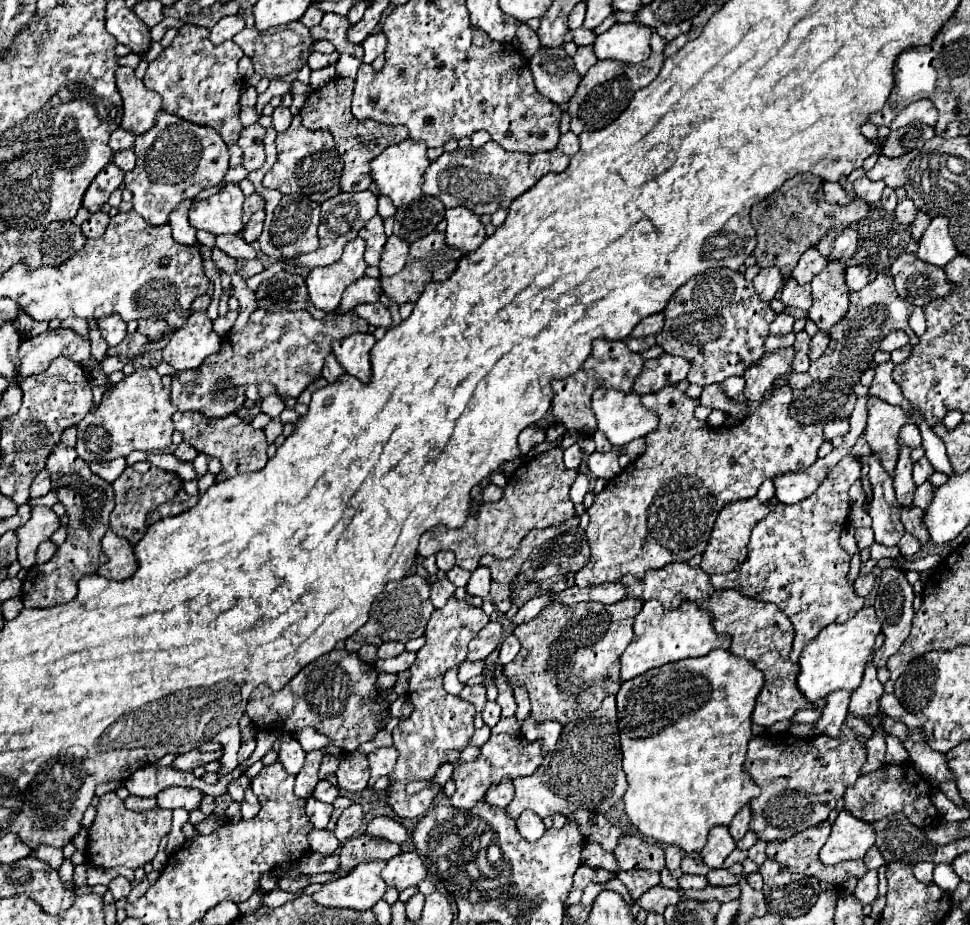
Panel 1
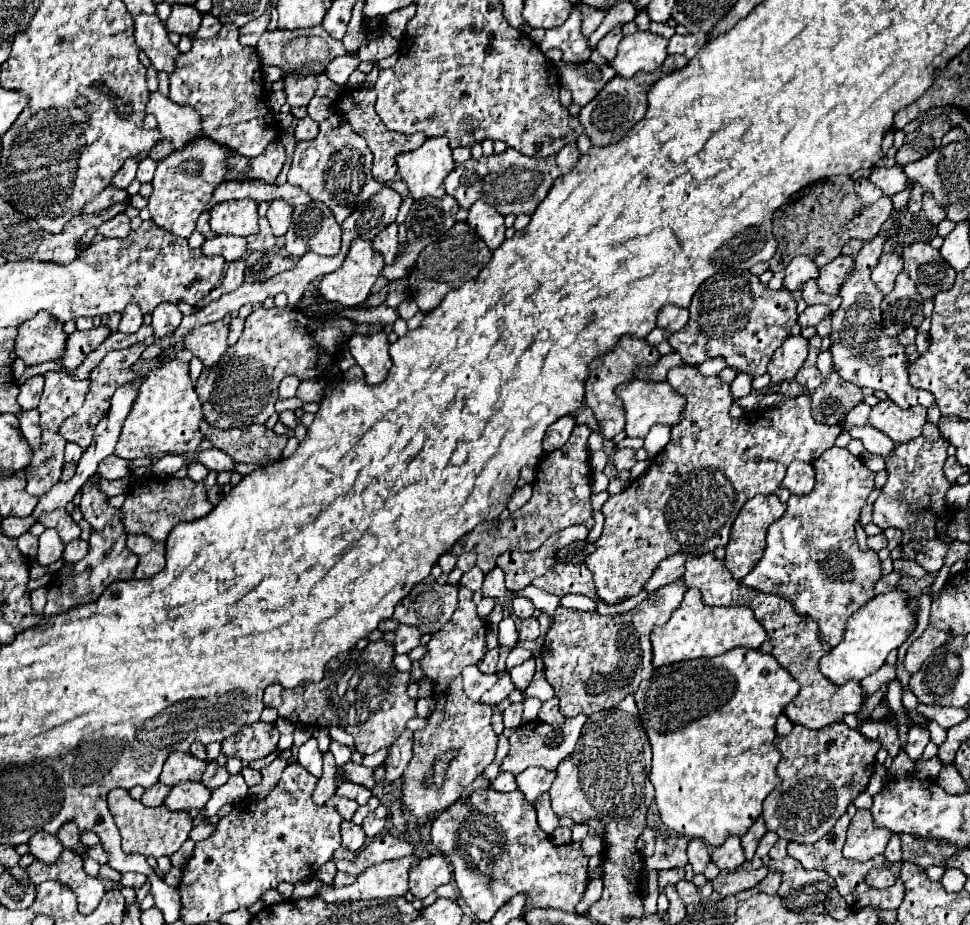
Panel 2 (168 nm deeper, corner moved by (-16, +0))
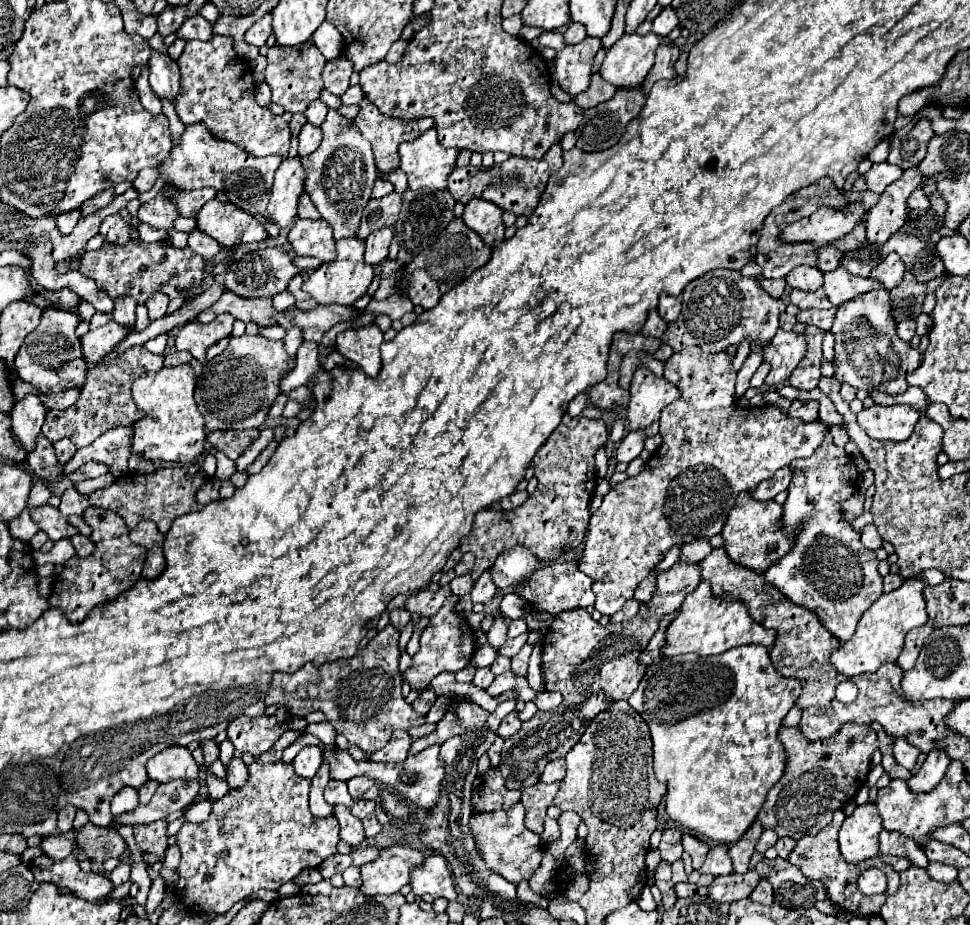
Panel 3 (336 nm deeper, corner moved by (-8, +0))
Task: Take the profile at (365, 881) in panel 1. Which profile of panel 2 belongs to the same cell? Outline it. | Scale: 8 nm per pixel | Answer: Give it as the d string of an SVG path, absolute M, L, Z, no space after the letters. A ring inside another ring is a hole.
M406 856L368 868L354 884L344 888L332 888L338 894L338 902L346 900L374 900L394 898L408 892L408 868L416 862L416 856Z

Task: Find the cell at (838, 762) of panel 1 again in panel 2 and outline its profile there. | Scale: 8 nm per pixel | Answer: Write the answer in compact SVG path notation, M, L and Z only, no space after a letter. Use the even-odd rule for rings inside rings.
M840 722L822 730L794 726L792 734L780 740L776 748L782 754L778 764L782 784L764 800L762 816L766 820L766 828L784 840L812 844L828 834L836 820L846 812L848 804L866 790L874 772L880 742L870 742L858 730Z

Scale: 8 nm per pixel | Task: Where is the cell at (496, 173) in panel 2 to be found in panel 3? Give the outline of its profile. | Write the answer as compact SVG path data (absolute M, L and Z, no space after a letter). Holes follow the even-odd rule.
M556 144L540 160L510 158L504 164L496 164L492 168L484 168L484 166L474 168L470 164L464 168L456 168L448 176L448 190L454 196L454 200L462 204L468 204L474 198L482 198L482 200L494 202L502 210L514 212L516 216L530 216L530 212L540 202L540 196L548 184L550 174L556 172L560 166L562 166L562 148L560 144Z

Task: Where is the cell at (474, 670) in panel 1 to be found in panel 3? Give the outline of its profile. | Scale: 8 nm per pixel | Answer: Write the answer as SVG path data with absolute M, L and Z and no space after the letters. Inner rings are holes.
M494 610L492 616L494 616L494 624L492 624L490 632L488 632L488 642L498 650L500 644L504 644L504 642L508 640L508 636L506 636L506 628L508 628L508 624L504 622L504 616L502 616L500 610Z

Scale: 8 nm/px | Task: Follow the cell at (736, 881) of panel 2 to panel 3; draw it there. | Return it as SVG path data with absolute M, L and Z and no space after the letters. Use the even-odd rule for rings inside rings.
M748 870L746 874L726 874L714 878L714 882L708 886L708 896L714 902L736 902L742 898L748 898L756 884L760 882L760 874L756 870Z

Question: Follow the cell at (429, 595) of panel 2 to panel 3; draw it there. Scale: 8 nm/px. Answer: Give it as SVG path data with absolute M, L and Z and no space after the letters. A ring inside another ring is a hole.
M440 586L438 592L430 592L430 590L420 590L418 594L410 596L406 600L406 610L410 614L418 614L418 616L434 616L444 600L450 596L450 586Z

